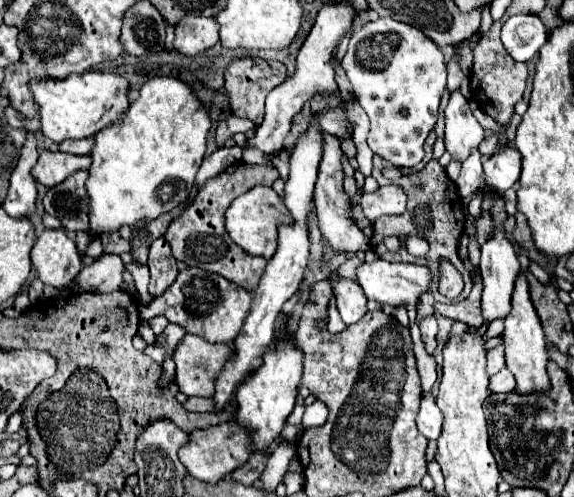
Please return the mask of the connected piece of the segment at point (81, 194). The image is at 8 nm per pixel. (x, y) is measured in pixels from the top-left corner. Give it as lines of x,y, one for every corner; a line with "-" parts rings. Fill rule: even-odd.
74,171
62,183
50,187
42,199
42,205
48,215
62,221
68,231
86,231
92,237
98,237
90,231
88,225
88,207
90,197
86,195
86,177
88,171

